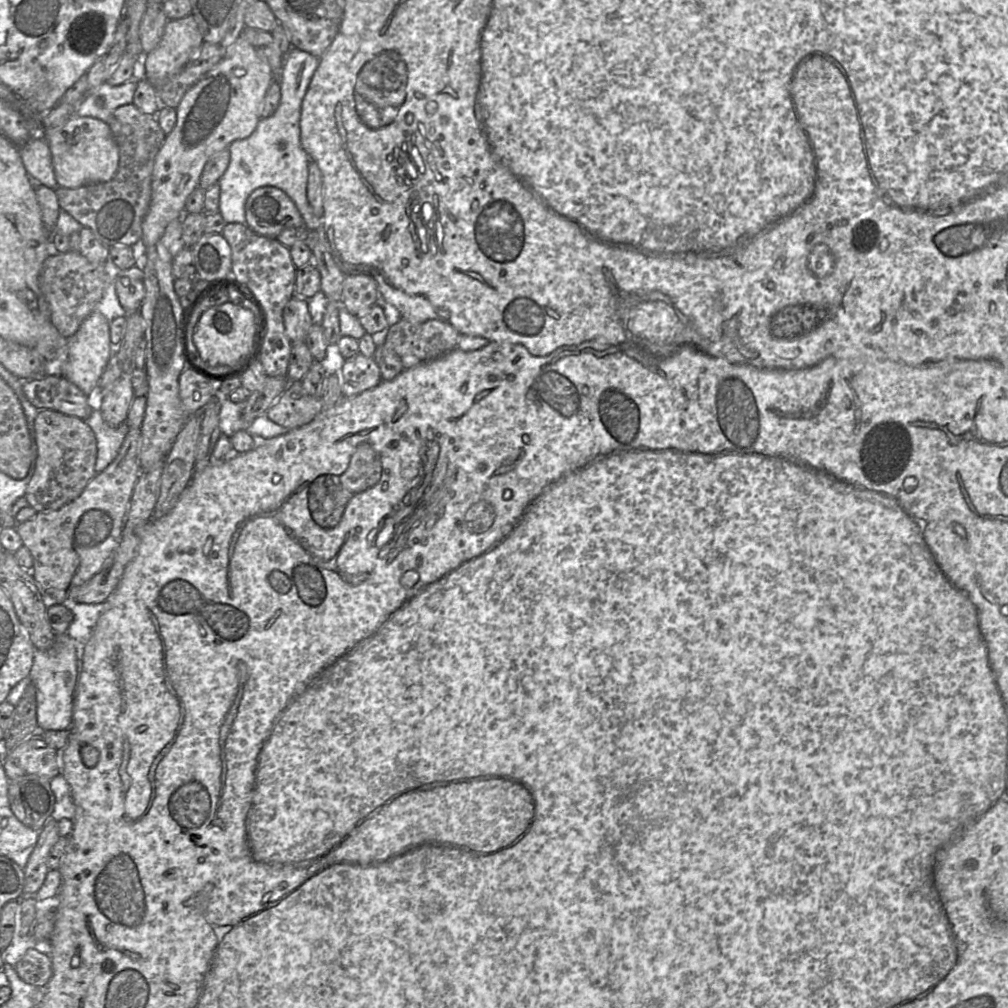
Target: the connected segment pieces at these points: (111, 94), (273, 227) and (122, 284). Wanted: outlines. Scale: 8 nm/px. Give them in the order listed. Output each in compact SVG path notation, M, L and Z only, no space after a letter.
M131 79L118 86L111 86L107 82L100 84L84 97L75 115L93 117L108 124L108 118L116 108L133 102L137 82Z
M272 186L255 189L245 203L247 226L259 235L276 238L287 228L305 227L293 200Z
M136 265L120 270L116 278L116 292L127 313L138 311L145 296L143 270Z

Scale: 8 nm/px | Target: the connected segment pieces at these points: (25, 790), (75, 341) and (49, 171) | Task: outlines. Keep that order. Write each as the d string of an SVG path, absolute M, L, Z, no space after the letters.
M26 774L9 780L10 808L25 826L40 831L52 819L55 795L50 779L37 774Z
M95 309L80 325L78 331L67 338L66 347L59 357L48 360L46 375L60 375L75 384L87 396L102 376L107 363L114 354L114 345L110 341L109 322Z
M34 136L21 147L18 147L22 163L30 178L48 188L56 189L51 152L43 136Z

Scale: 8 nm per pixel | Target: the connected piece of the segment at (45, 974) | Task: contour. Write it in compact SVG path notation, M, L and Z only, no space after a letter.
M29 948L14 966L24 982L44 989L52 977L52 961L48 954Z

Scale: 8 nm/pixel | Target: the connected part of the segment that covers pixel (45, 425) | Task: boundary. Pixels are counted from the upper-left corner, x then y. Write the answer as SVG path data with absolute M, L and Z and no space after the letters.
M39 410L34 420L35 441L38 449L36 467L27 485L24 497L36 512L58 510L76 499L97 474L97 440L95 433L86 421L54 410Z

